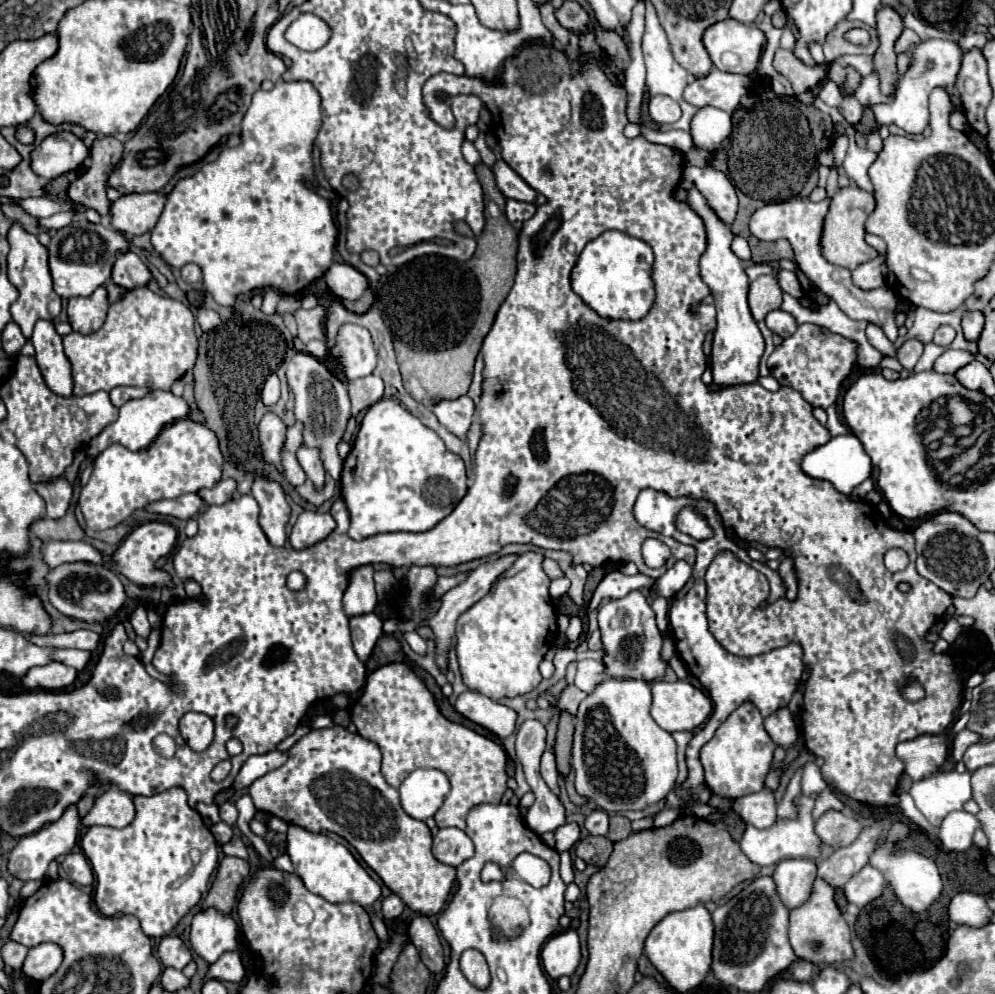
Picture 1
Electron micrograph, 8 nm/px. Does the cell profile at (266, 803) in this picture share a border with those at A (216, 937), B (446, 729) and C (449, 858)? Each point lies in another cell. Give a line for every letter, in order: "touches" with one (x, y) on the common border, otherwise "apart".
A: apart
B: touches (381, 759)
C: touches (436, 858)

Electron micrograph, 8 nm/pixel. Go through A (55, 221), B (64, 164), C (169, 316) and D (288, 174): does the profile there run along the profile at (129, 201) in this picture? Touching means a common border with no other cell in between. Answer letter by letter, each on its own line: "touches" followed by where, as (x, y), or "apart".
A: apart
B: apart
C: apart
D: touches (161, 214)

